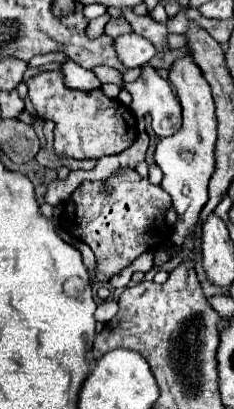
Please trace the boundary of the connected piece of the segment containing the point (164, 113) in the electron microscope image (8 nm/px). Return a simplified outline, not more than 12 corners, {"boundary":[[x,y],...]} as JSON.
{"boundary":[[150,65],[126,83],[134,113],[150,113],[156,135],[182,127],[182,105]]}

